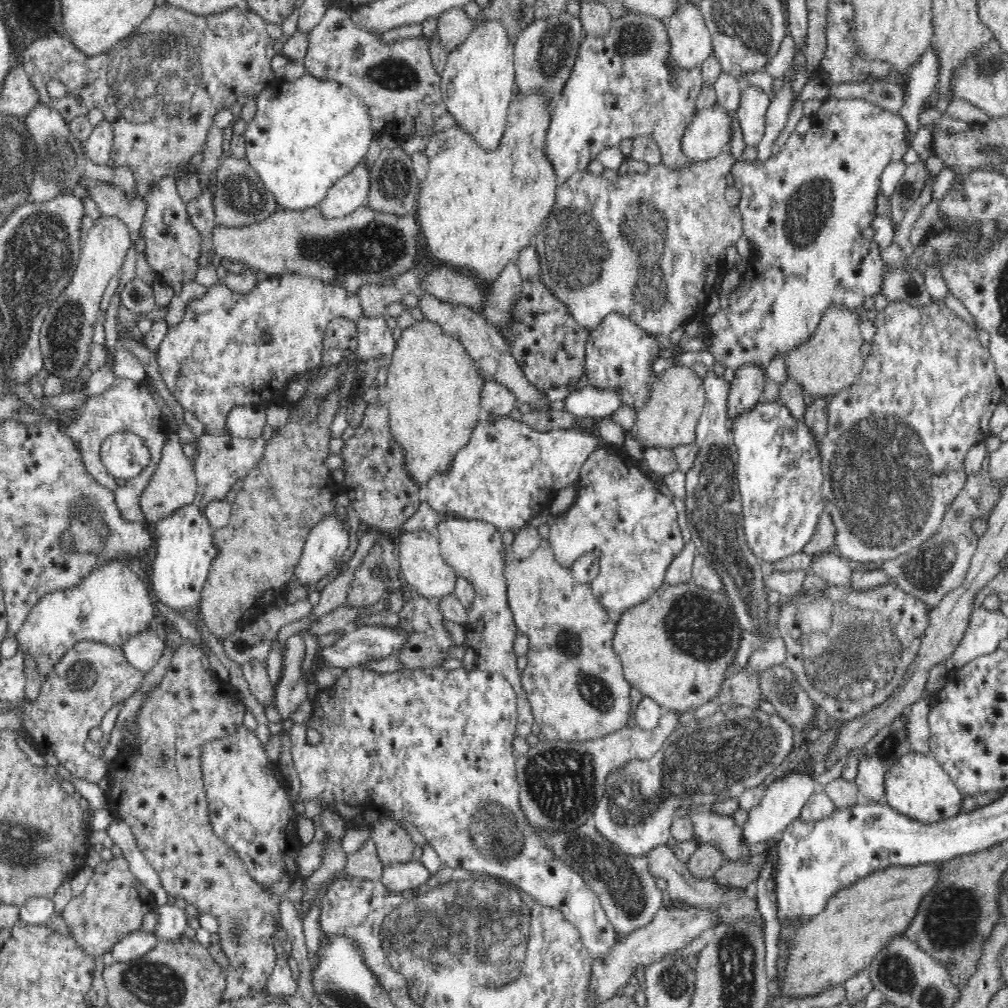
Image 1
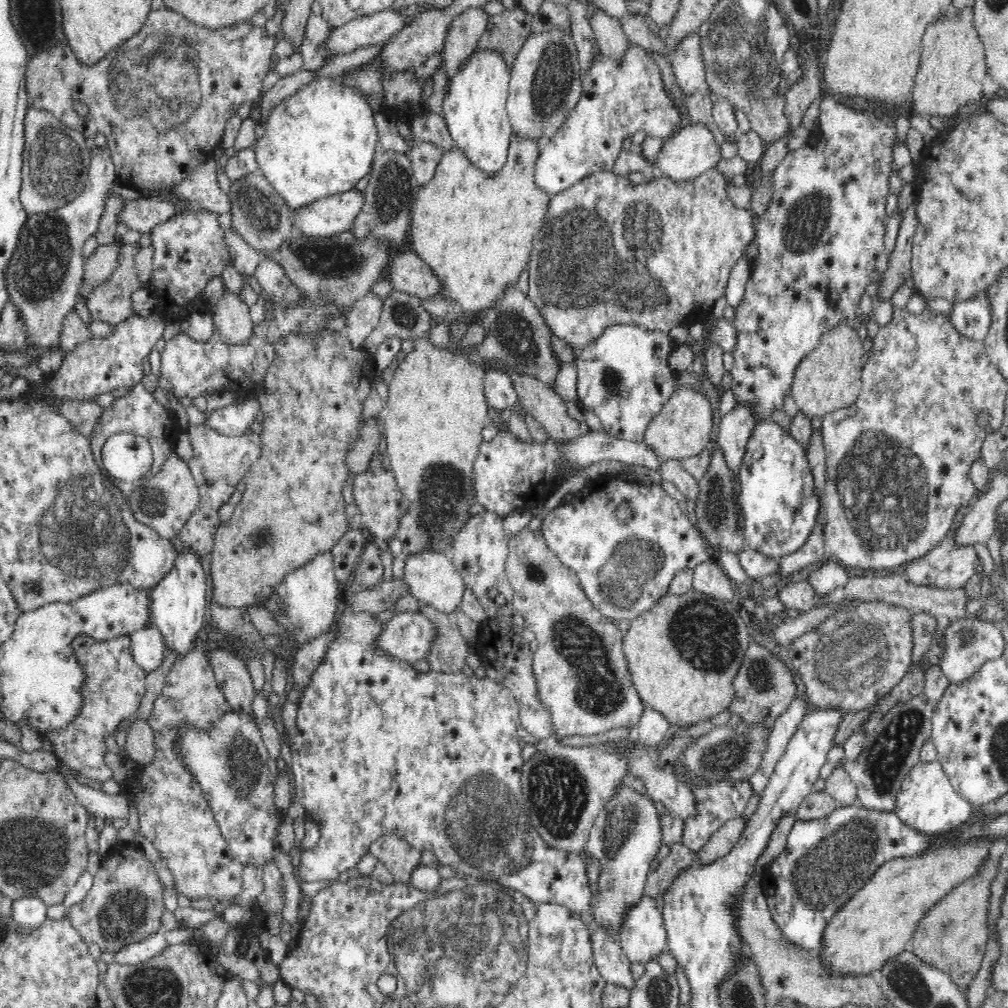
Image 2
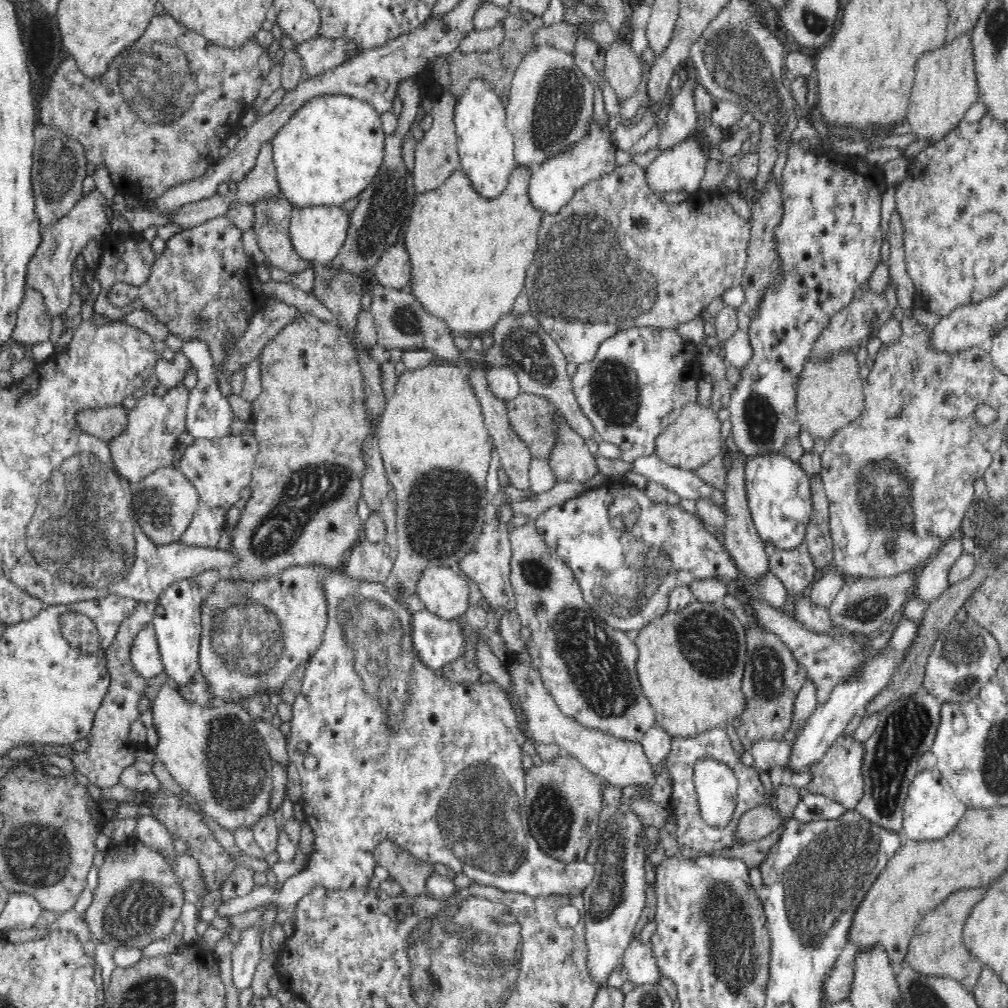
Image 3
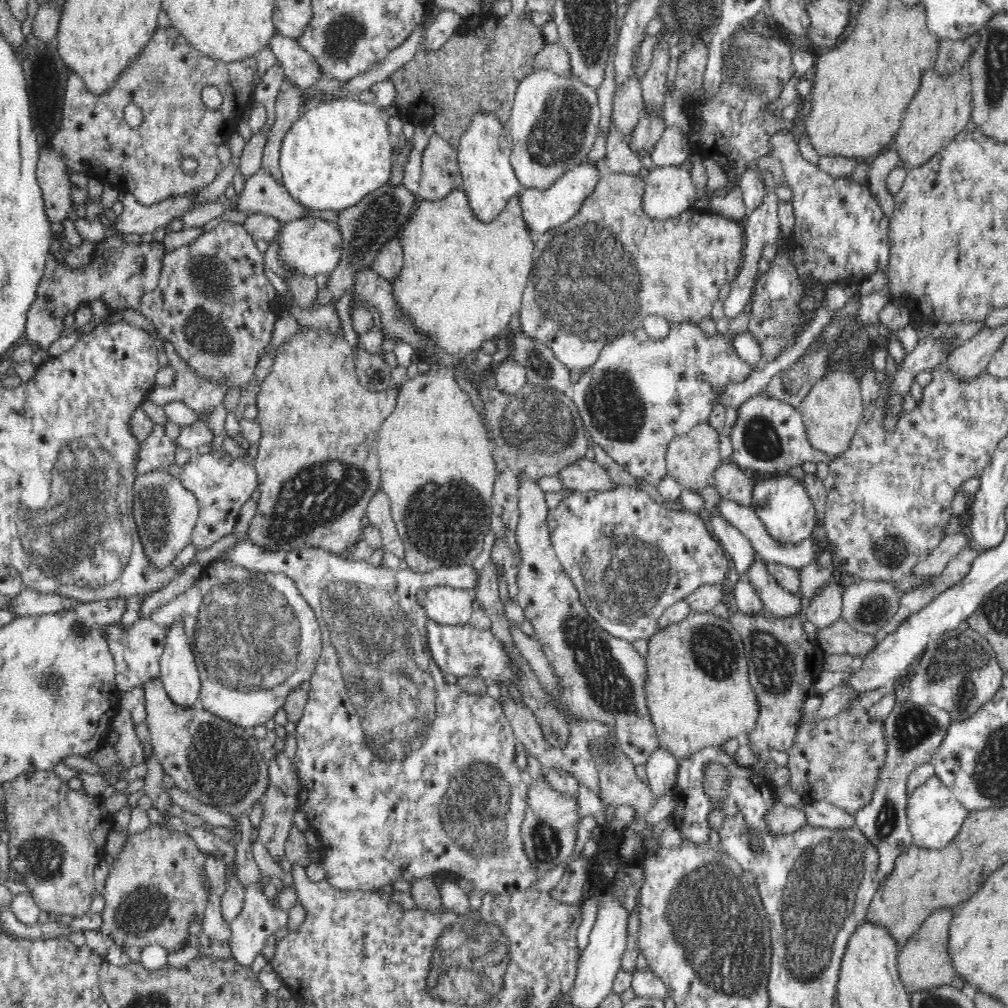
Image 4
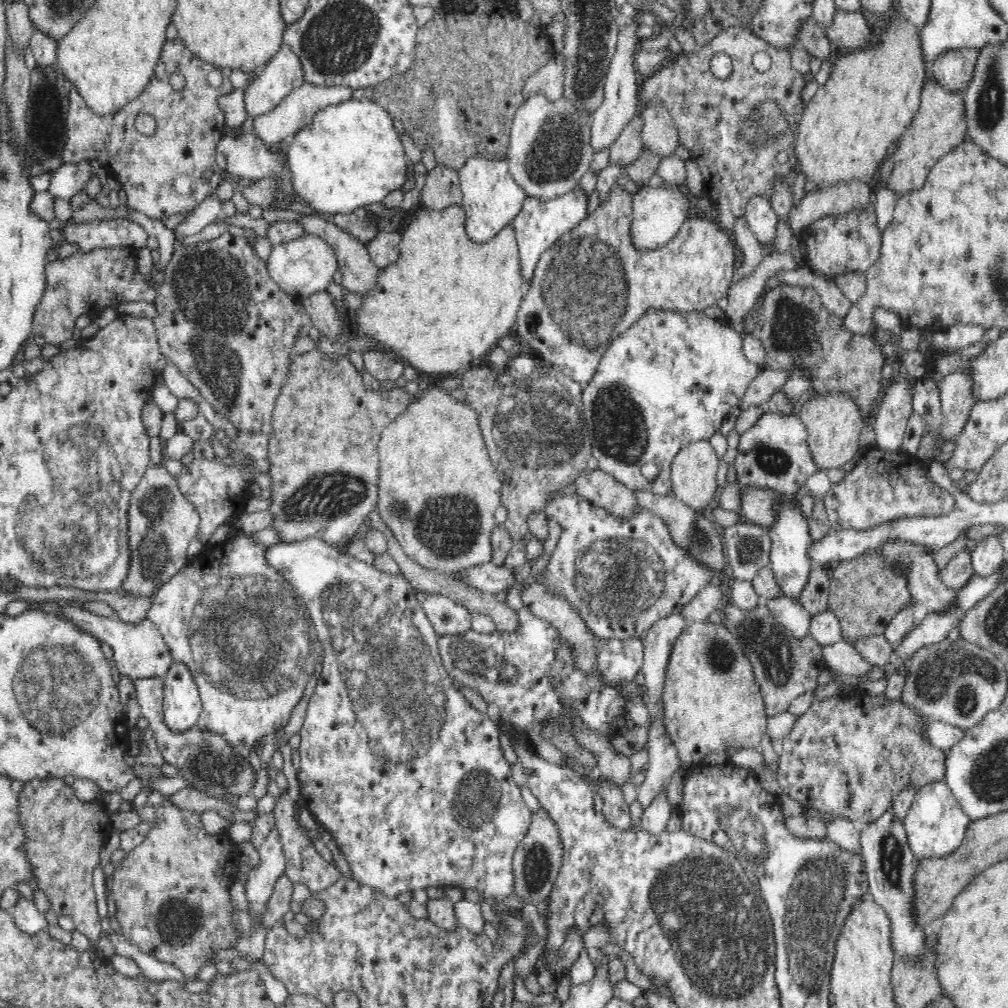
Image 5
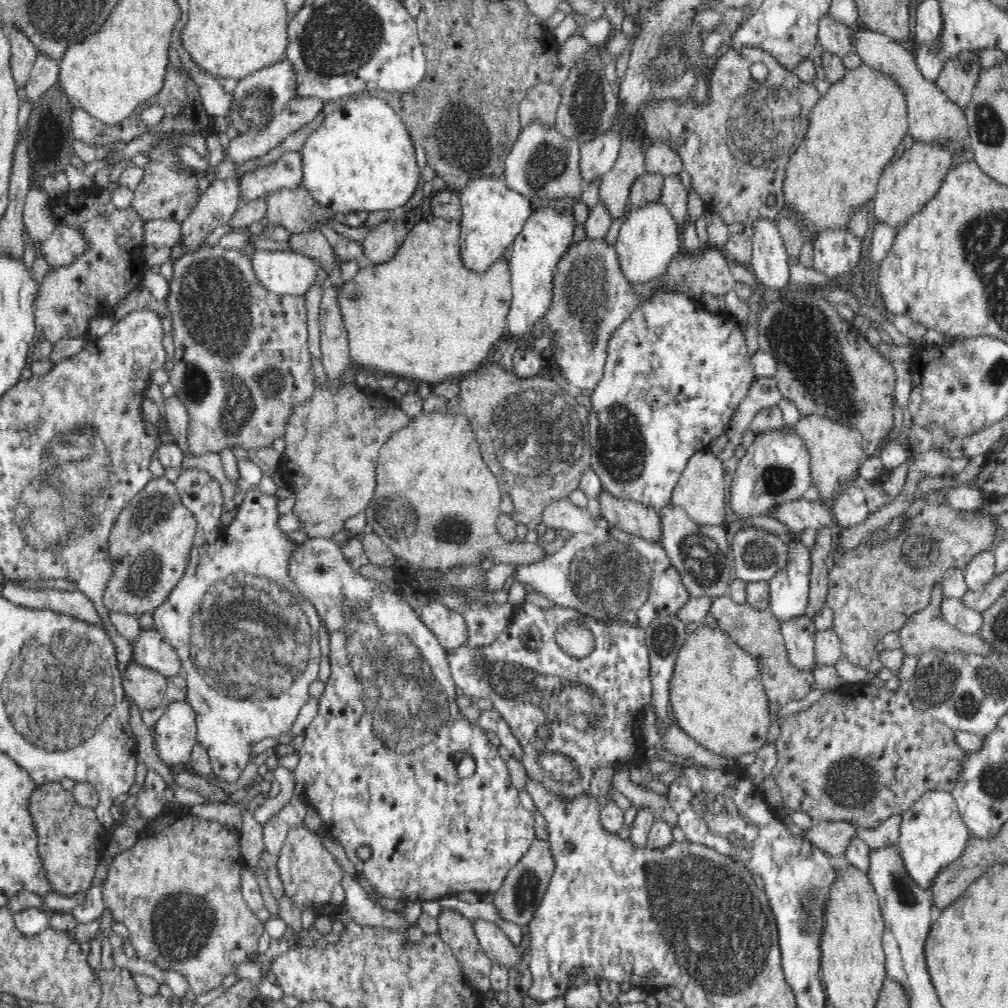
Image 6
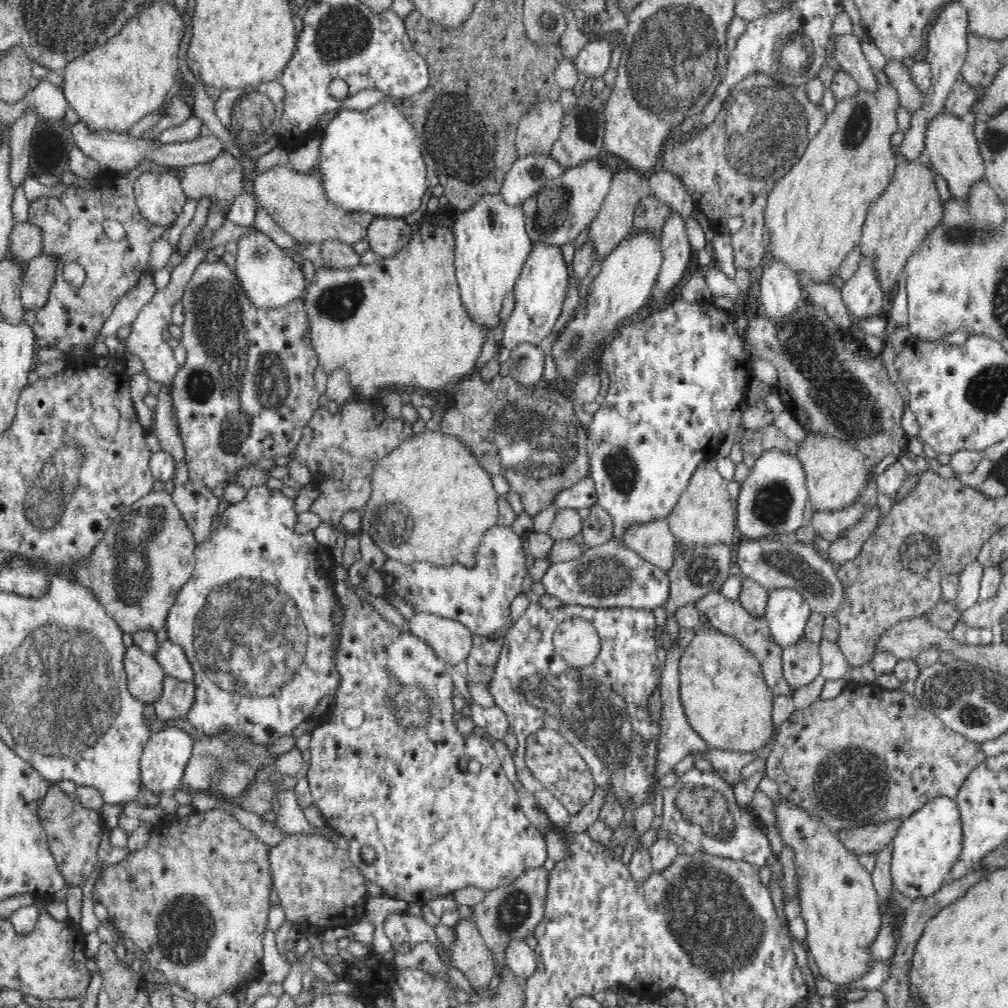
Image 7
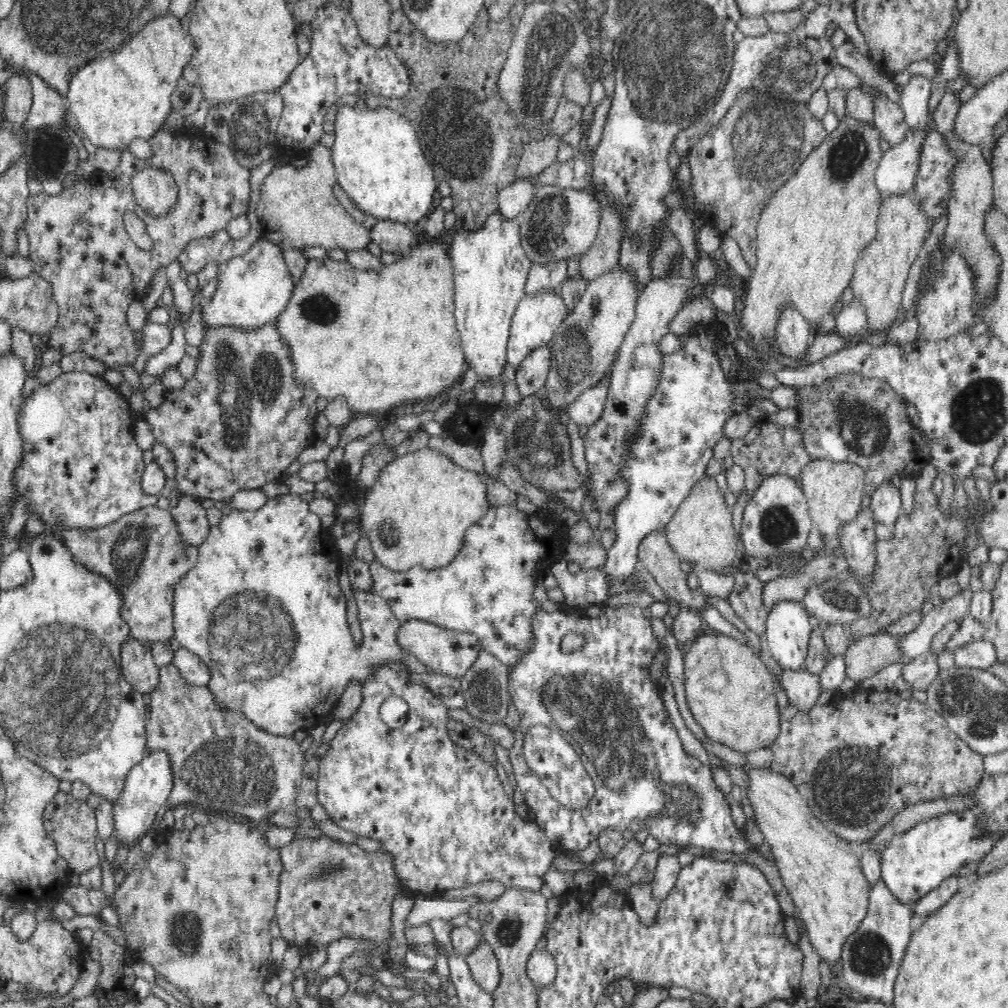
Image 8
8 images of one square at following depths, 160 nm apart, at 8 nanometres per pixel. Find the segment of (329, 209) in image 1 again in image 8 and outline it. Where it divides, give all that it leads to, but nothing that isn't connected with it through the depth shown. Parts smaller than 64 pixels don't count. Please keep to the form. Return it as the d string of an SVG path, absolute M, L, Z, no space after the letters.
M261 235L249 251L222 263L217 272L216 292L201 310L204 326L234 325L254 329L268 321L275 321L285 310L295 287L282 253L280 247Z

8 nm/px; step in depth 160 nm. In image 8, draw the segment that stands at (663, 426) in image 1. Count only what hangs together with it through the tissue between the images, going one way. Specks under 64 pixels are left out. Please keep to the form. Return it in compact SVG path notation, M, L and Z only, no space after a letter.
M705 475L691 489L686 500L682 501L672 520L664 527L668 543L686 567L697 564L698 567L728 572L736 561L738 538L732 526L732 513L724 495L718 491L714 477Z

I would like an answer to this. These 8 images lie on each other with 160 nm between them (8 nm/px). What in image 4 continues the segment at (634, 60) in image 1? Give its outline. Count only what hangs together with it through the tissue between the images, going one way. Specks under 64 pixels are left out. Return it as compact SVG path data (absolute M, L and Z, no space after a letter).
M582 160L560 173L546 188L523 188L520 192L522 213L525 223L532 231L532 236L536 237L540 233L556 228L570 220L579 212L580 206L591 192L594 192L598 179L596 166Z

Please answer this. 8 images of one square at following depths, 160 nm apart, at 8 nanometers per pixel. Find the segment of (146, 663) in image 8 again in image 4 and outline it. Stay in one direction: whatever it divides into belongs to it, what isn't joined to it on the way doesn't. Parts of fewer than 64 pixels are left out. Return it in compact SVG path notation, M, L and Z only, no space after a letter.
M159 678L146 682L142 688L146 695L145 722L149 728L153 754L164 772L170 774L182 790L204 804L216 806L224 814L239 817L250 812L253 804L262 798L270 784L269 763L263 759L263 752L260 752L253 730L245 730L241 725L214 716L214 713L206 709L195 710L193 707L177 704L166 693L166 688Z

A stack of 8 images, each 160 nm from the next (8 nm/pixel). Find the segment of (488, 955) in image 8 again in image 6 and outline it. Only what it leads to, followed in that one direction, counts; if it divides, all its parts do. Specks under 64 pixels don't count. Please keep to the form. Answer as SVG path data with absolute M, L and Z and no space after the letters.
M442 908L437 921L441 939L453 949L469 979L482 992L491 992L492 960L481 948L472 922L452 908Z

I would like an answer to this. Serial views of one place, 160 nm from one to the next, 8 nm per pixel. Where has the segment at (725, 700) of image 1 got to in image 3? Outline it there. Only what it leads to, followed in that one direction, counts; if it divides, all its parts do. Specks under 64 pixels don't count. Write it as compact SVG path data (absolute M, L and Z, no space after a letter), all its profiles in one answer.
M763 626L745 628L747 640L747 662L745 663L742 691L746 699L746 708L732 720L735 732L743 746L748 749L761 740L782 740L784 732L790 728L794 714L794 700L800 688L807 682L808 676L796 657L784 641Z

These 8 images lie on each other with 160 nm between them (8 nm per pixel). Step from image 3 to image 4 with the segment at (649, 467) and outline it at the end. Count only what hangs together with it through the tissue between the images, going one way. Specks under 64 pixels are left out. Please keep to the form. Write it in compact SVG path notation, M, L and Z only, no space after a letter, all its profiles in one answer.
M720 498L714 512L748 537L755 553L760 555L764 562L802 570L811 564L816 556L816 545L812 538L806 538L796 545L784 545L774 540L751 507Z

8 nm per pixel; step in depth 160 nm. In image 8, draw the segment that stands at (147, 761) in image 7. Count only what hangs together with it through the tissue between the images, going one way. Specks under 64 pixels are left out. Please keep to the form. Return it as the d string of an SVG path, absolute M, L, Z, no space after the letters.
M156 748L145 754L143 759L130 769L125 780L124 794L113 804L114 840L117 844L130 844L130 848L138 842L142 834L151 831L156 820L156 812L163 807L173 790L172 757L168 749Z

